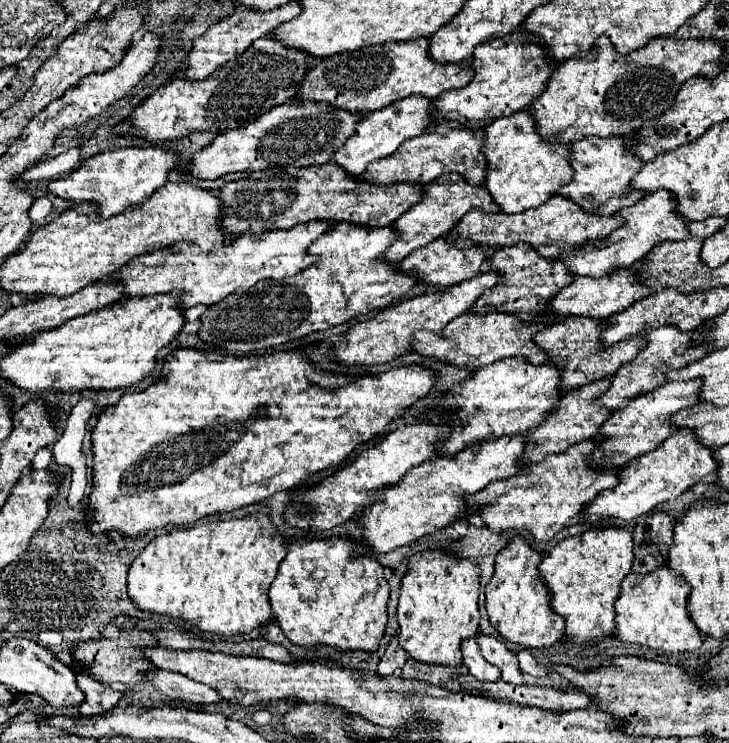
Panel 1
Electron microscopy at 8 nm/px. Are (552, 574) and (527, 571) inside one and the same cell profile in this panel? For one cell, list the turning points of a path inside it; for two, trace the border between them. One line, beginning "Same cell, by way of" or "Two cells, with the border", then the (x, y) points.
Two cells, with the border (543, 554), (541, 563), (538, 565), (538, 571), (543, 582), (547, 584), (551, 591), (553, 610), (565, 619), (564, 638)

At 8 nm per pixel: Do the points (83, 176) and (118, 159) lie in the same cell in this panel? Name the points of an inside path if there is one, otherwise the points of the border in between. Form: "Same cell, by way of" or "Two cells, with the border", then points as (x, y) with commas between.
Same cell, by way of (105, 176)

